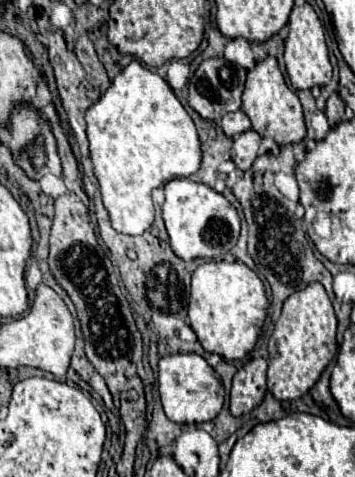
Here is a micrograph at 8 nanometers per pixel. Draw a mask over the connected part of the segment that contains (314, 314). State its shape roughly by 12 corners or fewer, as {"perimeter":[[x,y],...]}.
{"perimeter":[[320,282],[284,302],[268,340],[268,390],[296,400],[338,352]]}

